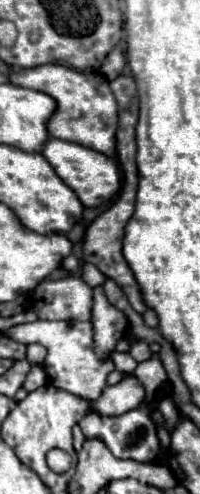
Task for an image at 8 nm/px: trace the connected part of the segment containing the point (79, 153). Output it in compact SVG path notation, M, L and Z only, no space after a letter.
M50 138L42 148L42 156L54 168L54 172L60 176L60 180L66 186L70 186L74 190L74 194L78 196L78 200L88 208L100 206L100 204L104 204L104 200L110 202L120 188L118 164L114 160L110 160L108 156L96 152L96 150L90 150L90 148L74 144L74 142Z

